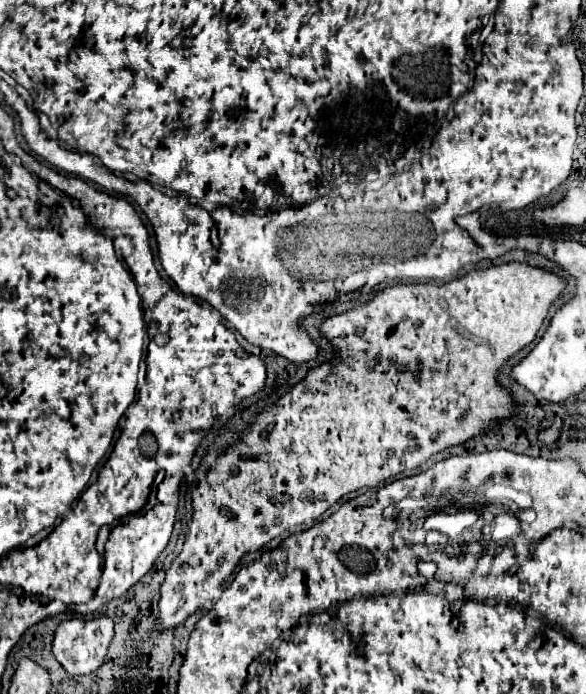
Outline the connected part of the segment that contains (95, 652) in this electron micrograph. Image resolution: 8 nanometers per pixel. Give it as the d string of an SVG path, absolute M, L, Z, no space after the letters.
M98 617L98 619L66 619L58 625L52 641L52 653L56 661L66 669L68 675L90 675L94 673L106 657L110 639L114 635L112 619Z

